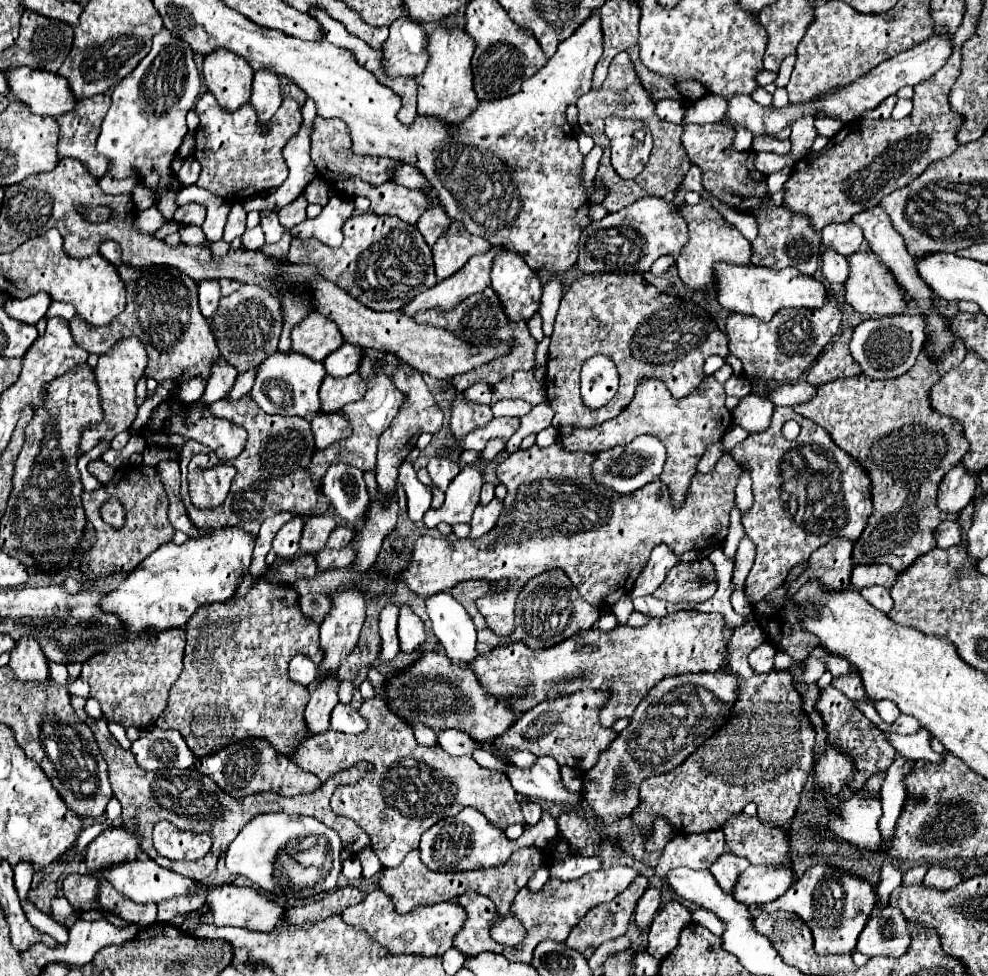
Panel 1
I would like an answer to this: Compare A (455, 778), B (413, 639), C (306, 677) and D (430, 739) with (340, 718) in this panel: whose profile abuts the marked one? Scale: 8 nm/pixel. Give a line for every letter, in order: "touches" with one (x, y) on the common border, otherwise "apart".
A: touches (352, 733)
B: apart
C: apart
D: apart

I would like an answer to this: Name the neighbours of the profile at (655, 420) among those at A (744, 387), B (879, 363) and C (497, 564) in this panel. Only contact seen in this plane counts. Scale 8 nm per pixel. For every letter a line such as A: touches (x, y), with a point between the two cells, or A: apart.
A: touches (724, 390)
B: apart
C: touches (670, 491)

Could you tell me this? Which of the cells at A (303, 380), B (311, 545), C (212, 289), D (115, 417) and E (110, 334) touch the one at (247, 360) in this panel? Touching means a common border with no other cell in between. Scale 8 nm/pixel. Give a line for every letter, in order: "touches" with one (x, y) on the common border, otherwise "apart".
A: touches (265, 358)
B: apart
C: touches (216, 309)
D: apart
E: touches (215, 338)

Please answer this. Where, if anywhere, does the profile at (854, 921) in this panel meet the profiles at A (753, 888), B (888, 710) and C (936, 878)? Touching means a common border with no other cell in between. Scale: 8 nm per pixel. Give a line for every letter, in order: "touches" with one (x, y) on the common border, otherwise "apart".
A: touches (779, 896)
B: apart
C: apart

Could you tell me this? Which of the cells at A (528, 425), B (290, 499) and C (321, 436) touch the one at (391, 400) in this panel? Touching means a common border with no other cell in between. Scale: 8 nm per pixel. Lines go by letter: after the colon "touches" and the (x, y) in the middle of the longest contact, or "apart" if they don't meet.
A: apart
B: touches (309, 472)
C: touches (344, 437)

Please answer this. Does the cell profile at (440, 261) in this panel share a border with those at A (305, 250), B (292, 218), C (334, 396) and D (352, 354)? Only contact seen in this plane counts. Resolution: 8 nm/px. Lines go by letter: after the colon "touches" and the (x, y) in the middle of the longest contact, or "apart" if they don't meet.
A: touches (433, 264)
B: apart
C: apart
D: apart

